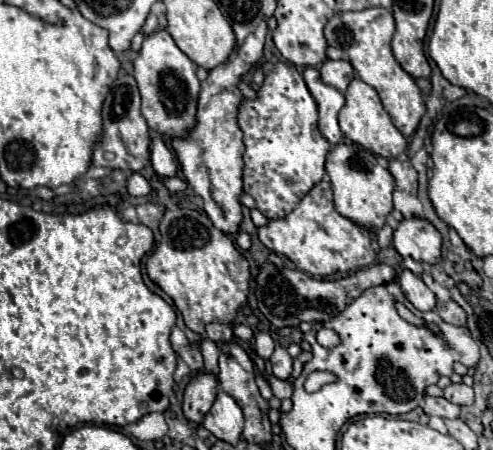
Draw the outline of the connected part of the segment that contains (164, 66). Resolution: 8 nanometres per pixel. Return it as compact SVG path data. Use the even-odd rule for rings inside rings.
M166 29L150 33L134 61L134 77L142 97L142 115L152 129L168 139L182 137L196 123L196 103L200 81L196 77L196 65L178 49Z

